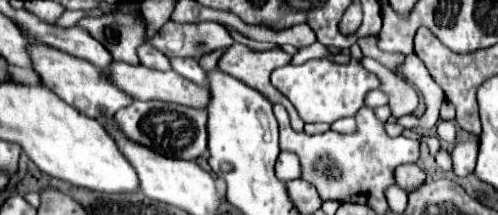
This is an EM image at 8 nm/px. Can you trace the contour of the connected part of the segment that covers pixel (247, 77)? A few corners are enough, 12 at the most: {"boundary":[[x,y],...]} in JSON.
{"boundary":[[233,44],[217,68],[291,114],[293,130],[303,120],[291,102],[271,86],[269,74],[289,64],[279,48],[251,50]]}

